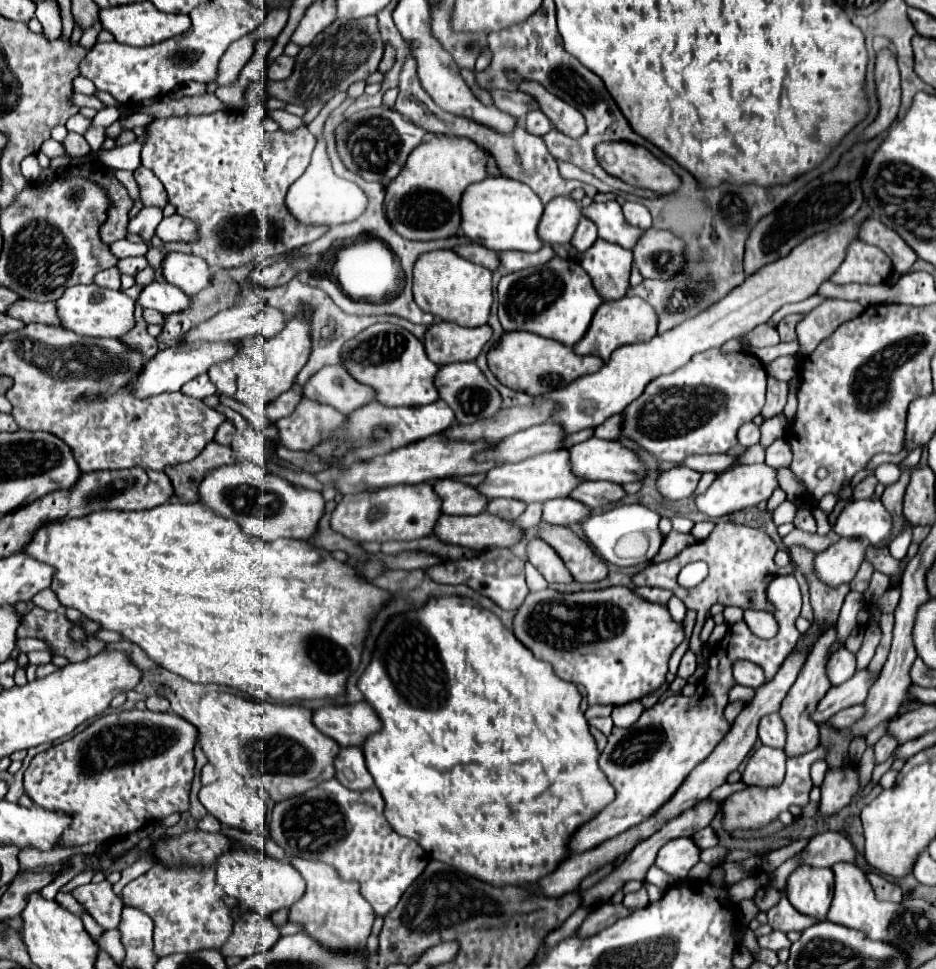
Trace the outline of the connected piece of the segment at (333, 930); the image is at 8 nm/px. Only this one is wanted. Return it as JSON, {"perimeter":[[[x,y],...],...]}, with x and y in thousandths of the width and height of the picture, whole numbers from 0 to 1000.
{"perimeter":[[[312,885],[312,894],[327,908],[327,923],[310,937],[308,949],[323,954],[323,960],[329,966],[335,966],[335,970],[344,970],[344,974],[357,978],[357,982],[372,982],[374,978],[391,980],[391,970],[400,951],[400,939],[382,921],[382,912],[363,908],[359,898],[344,890]]]}

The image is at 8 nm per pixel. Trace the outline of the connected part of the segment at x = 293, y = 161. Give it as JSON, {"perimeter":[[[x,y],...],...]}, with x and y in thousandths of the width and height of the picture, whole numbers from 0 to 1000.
{"perimeter":[[[276,106],[271,109],[267,109],[254,115],[241,115],[241,116],[229,116],[229,118],[220,118],[220,120],[182,120],[182,122],[167,122],[160,126],[158,130],[158,140],[156,144],[152,147],[152,171],[156,171],[158,175],[165,178],[165,182],[175,190],[177,198],[179,198],[179,208],[186,211],[190,215],[190,221],[192,223],[199,223],[199,225],[205,225],[212,229],[214,233],[214,248],[207,250],[207,252],[194,252],[194,250],[182,250],[182,252],[175,252],[175,256],[182,256],[182,260],[194,260],[194,262],[209,262],[209,264],[216,264],[226,277],[252,277],[252,275],[259,275],[259,272],[267,272],[267,270],[284,270],[288,266],[295,266],[299,262],[308,262],[325,252],[331,252],[335,250],[338,246],[342,246],[350,235],[331,235],[331,233],[323,233],[321,229],[316,229],[314,223],[308,221],[306,213],[303,213],[303,204],[306,204],[306,196],[310,190],[316,188],[316,184],[321,184],[325,180],[325,175],[329,173],[331,169],[331,161],[333,161],[333,155],[338,151],[338,142],[329,136],[329,132],[321,132],[316,134],[314,138],[306,138],[301,134],[295,134],[295,147],[286,147],[286,142],[283,140],[282,131],[280,125],[283,123],[278,120],[278,128],[267,128],[267,116],[274,116],[278,111],[283,111],[281,107]]]}

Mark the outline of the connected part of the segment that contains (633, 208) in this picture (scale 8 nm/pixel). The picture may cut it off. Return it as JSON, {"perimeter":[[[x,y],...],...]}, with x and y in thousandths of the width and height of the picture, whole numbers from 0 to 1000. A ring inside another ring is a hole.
{"perimeter":[[[667,208],[665,217],[667,217],[667,225],[671,231],[686,235],[686,237],[692,237],[697,233],[697,225],[694,225],[694,219],[690,213],[686,213],[682,208]]]}

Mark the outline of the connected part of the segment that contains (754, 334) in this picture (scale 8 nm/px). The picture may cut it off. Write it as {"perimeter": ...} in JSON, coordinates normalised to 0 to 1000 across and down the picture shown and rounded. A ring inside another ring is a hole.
{"perimeter":[[[812,334],[812,336],[808,336],[806,341],[797,343],[797,345],[793,347],[793,351],[797,351],[797,353],[799,353],[801,357],[806,357],[806,359],[829,357],[829,355],[833,353],[829,338],[823,336],[823,334]]]}

